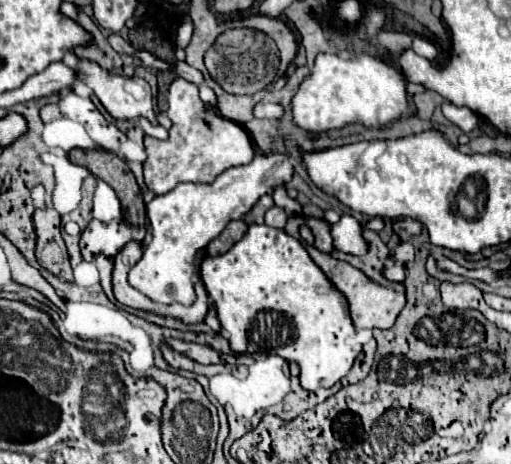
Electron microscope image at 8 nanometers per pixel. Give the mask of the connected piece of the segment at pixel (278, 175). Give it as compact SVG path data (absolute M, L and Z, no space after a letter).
M269 152L257 154L249 164L229 168L217 176L211 184L177 184L171 192L155 196L147 206L151 236L147 240L143 258L131 268L129 284L149 296L155 302L171 304L181 302L185 306L195 302L193 288L193 258L197 250L217 238L231 220L239 220L249 208L263 196L271 194L277 186L285 186L293 178L293 164L287 154Z

